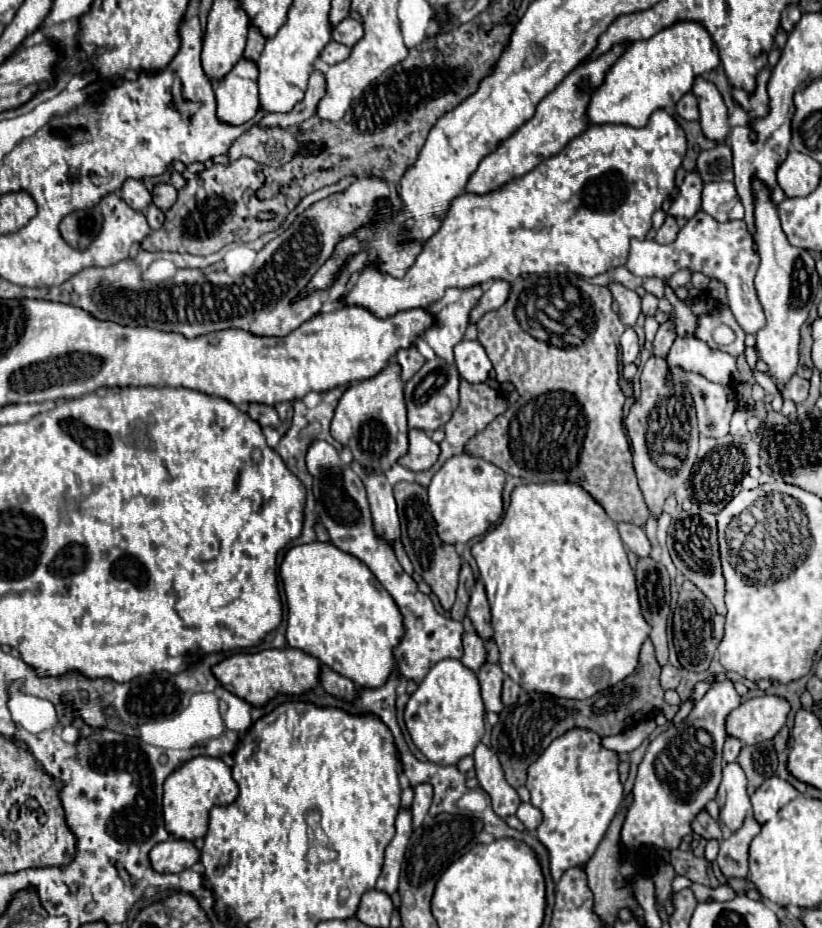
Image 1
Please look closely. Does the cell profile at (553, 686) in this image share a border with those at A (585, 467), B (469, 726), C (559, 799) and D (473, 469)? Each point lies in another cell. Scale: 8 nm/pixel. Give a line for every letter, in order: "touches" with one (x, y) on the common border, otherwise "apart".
A: touches (583, 488)
B: apart
C: apart
D: touches (489, 529)

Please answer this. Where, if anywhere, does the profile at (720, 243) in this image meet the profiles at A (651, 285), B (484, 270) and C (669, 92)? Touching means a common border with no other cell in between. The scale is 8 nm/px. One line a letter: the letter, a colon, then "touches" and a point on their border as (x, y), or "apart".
A: touches (654, 276)
B: touches (629, 247)
C: apart

